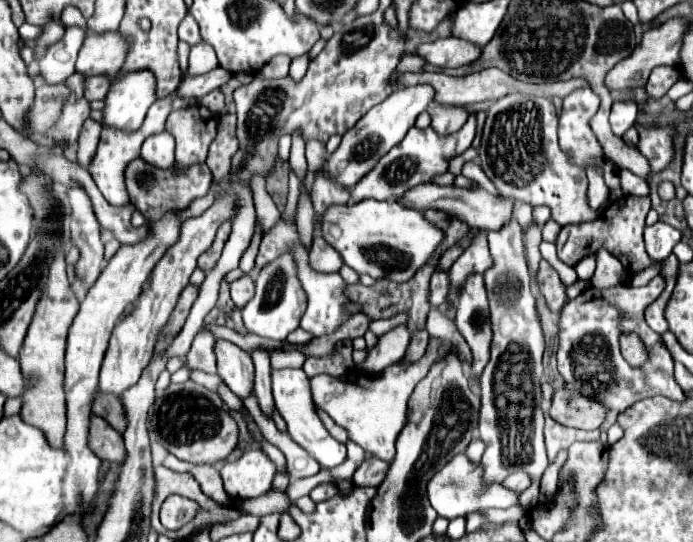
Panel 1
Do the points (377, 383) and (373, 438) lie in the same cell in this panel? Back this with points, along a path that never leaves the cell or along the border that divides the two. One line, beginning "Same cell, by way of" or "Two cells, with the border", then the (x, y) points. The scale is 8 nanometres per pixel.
Same cell, by way of (376, 411)

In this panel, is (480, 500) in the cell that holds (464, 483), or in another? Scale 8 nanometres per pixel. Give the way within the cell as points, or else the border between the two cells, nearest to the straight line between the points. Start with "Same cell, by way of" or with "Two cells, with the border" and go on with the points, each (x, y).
Same cell, by way of (470, 495)

